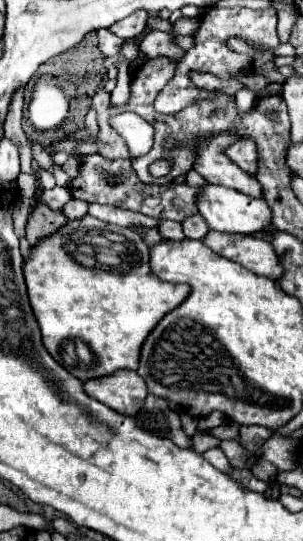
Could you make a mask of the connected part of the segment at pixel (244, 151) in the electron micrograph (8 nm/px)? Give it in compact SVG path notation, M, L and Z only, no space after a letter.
M239 139L237 143L229 145L225 149L225 155L237 163L241 169L245 169L247 173L255 175L255 167L257 167L257 149L253 147L251 139Z

